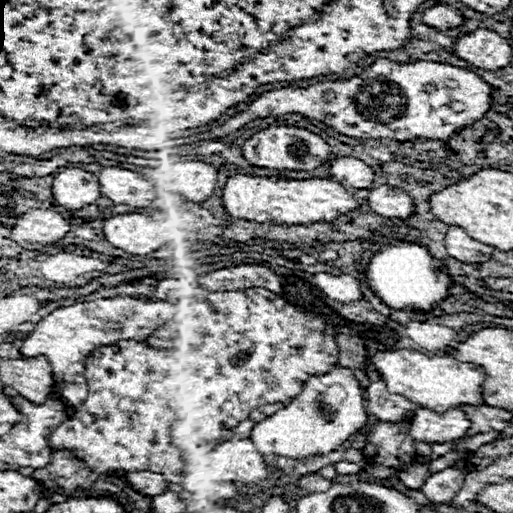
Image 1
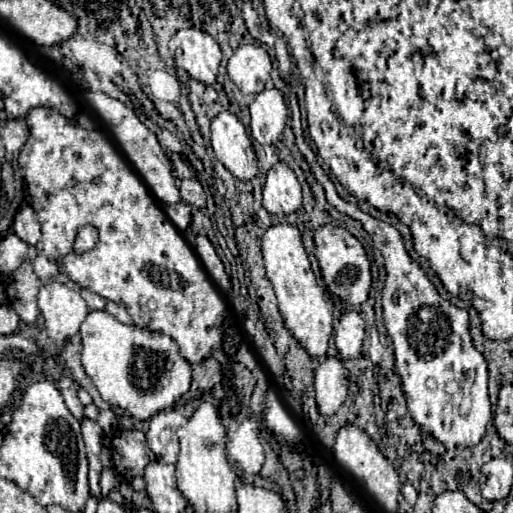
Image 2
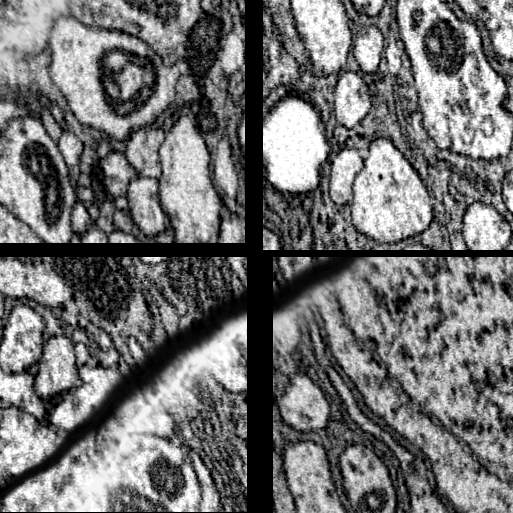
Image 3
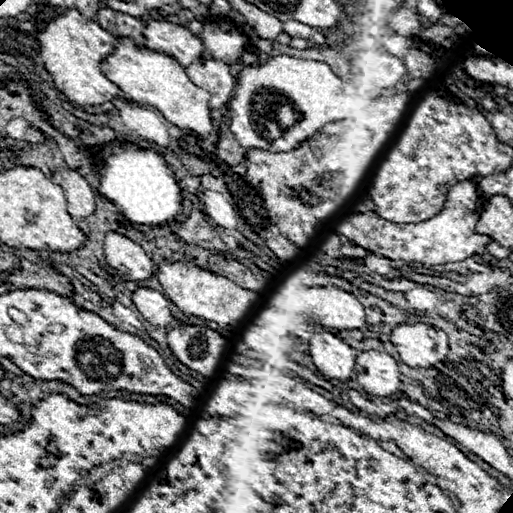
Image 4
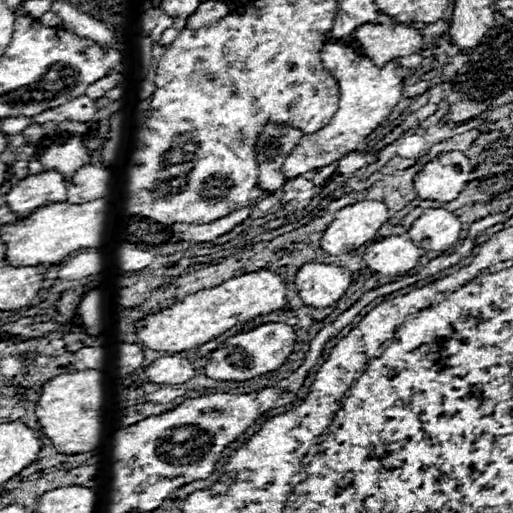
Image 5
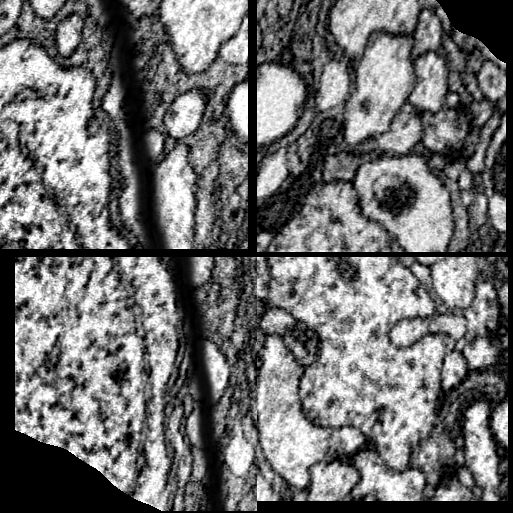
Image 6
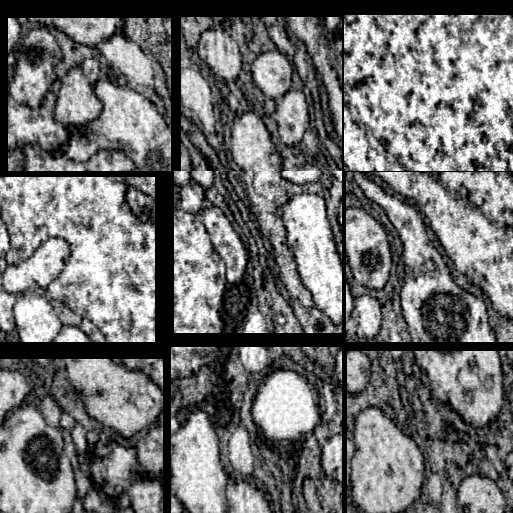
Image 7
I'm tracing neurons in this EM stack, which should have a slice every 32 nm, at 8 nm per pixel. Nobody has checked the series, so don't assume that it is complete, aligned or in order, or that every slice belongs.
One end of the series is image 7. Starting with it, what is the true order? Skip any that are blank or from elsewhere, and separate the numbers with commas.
7, 1, 6, 2, 4, 5, 3

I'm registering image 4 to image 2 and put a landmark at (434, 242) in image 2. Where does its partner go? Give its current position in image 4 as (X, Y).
(159, 424)

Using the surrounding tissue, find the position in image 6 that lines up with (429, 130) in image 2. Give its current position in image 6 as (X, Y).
(69, 292)

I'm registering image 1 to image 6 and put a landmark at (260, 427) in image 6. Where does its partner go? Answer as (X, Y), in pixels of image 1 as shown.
(81, 306)

